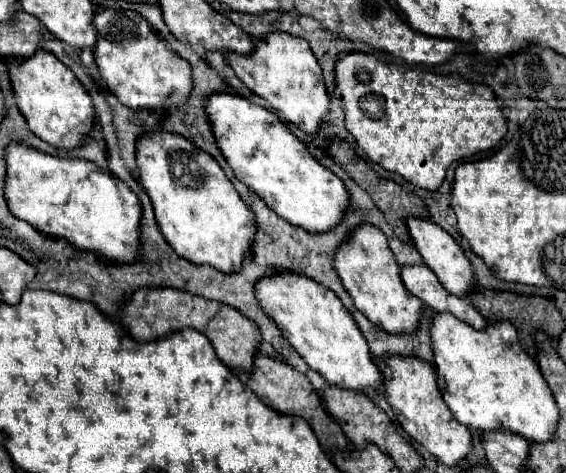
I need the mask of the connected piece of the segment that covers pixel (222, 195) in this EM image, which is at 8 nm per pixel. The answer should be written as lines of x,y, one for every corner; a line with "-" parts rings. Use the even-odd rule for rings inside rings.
145,132
137,138
135,150
139,182
151,198
155,220
167,244
179,256
191,260
193,264
209,264
213,268
221,268
221,272
237,272
241,268
245,254
251,250
251,236
255,236
257,226
251,216
251,210
237,196
233,184
227,180
219,164
209,154
195,148
195,144
189,142
185,136
173,132

